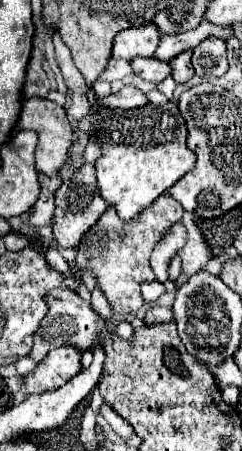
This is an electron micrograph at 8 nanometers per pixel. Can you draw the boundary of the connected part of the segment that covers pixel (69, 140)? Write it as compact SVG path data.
M30 98L22 102L22 114L16 124L18 130L34 130L38 134L38 148L36 148L36 168L46 176L56 176L68 160L68 150L76 142L74 128L68 122L66 110L46 98Z

